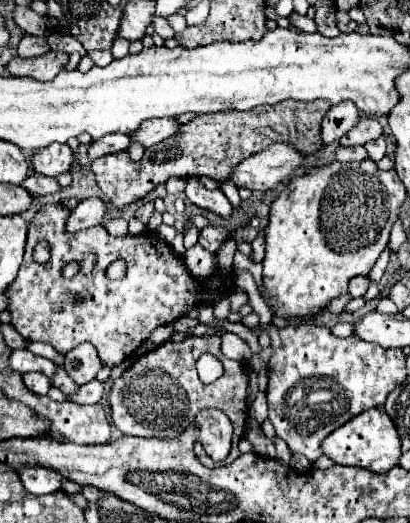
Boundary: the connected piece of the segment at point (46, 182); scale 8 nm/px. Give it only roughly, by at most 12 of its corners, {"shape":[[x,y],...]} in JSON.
{"shape":[[39,173],[27,177],[21,187],[33,195],[49,195],[59,191],[53,177]]}

